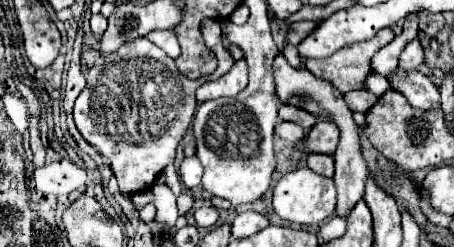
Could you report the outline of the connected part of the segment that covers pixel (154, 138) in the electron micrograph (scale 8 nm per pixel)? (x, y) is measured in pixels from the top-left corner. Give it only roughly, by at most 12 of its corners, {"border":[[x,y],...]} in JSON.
{"border":[[146,37],[102,55],[74,125],[110,161],[122,193],[174,163],[196,89],[234,65],[182,77]]}

